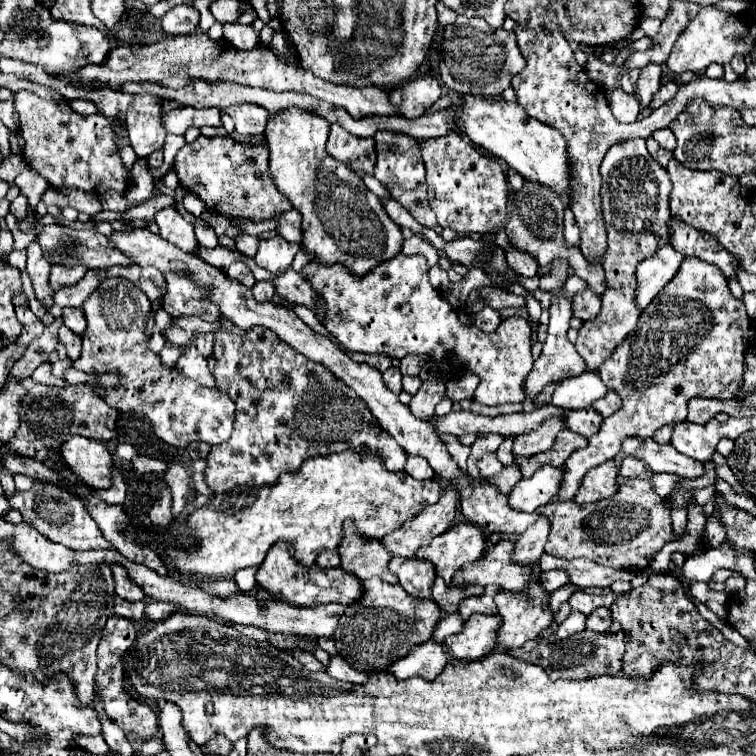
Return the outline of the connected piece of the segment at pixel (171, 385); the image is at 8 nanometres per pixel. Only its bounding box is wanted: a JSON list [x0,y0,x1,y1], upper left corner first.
[75,280,235,448]

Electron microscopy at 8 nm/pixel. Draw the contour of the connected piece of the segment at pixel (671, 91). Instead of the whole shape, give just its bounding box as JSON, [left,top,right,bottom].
[651,82,679,108]

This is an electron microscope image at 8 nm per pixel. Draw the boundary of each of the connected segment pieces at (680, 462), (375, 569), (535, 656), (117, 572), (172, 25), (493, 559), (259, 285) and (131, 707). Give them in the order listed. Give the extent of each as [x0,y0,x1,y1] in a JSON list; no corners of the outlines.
[[621,436,703,478],[337,522,397,584],[513,630,625,678],[111,566,145,602],[161,4,199,36],[453,540,531,592],[253,280,275,302],[95,616,161,738]]

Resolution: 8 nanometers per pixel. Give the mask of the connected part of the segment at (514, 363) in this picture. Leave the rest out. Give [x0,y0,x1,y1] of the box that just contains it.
[301,254,533,406]

